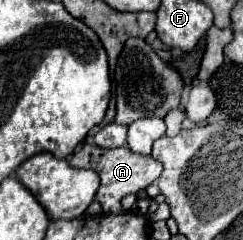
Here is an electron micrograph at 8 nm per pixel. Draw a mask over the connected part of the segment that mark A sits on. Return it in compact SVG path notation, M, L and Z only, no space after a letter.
M81 144L75 150L71 164L75 168L89 168L89 170L95 170L99 174L101 186L99 186L95 198L103 206L105 214L123 214L125 210L121 206L121 200L127 194L137 194L137 192L145 190L149 184L153 184L161 176L161 170L163 170L161 162L153 160L151 156L135 154L129 148L125 148L125 146L107 150L107 148L99 148L99 146L93 146L93 144Z

